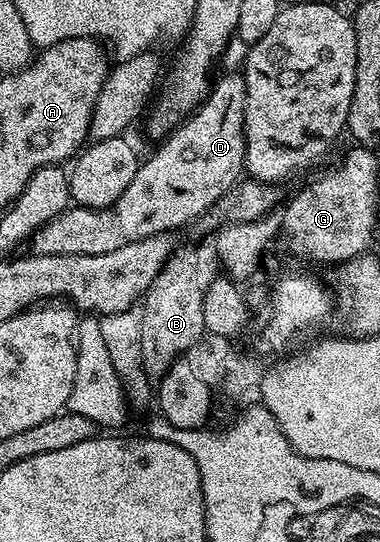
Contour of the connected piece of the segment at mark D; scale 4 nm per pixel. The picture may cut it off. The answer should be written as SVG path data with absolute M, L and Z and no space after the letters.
M229 71L224 74L226 77L218 76L212 82L209 93L205 96L205 100L197 106L196 110L184 118L164 138L165 141L149 158L142 160L135 171L135 179L131 179L131 183L127 186L127 191L123 191L123 195L119 195L119 199L115 199L115 203L106 209L82 209L80 207L70 207L65 212L58 215L55 219L51 219L41 229L36 229L31 238L33 244L32 252L36 255L107 255L107 251L119 251L119 247L127 247L127 243L135 243L139 239L147 239L151 235L159 235L160 233L172 234L173 229L181 229L184 225L192 223L196 217L201 217L209 208L216 206L226 193L230 192L236 186L237 182L242 180L245 173L245 104L247 103L247 87L245 86L245 78L240 72Z

